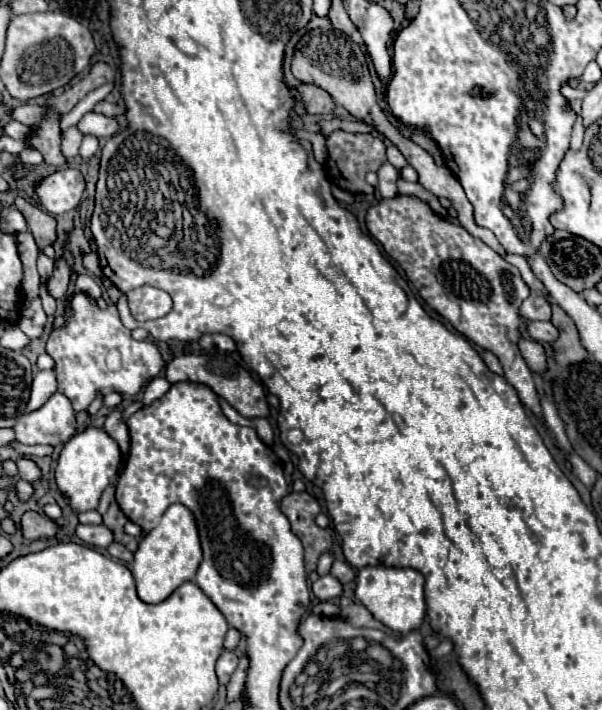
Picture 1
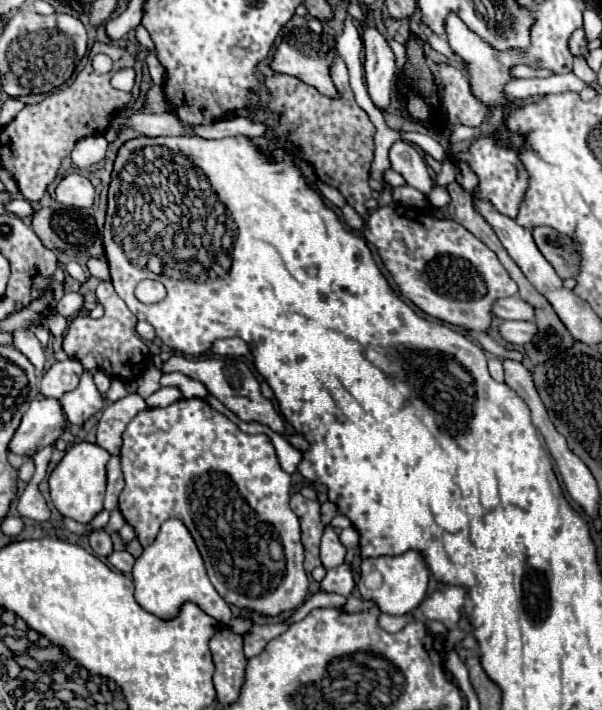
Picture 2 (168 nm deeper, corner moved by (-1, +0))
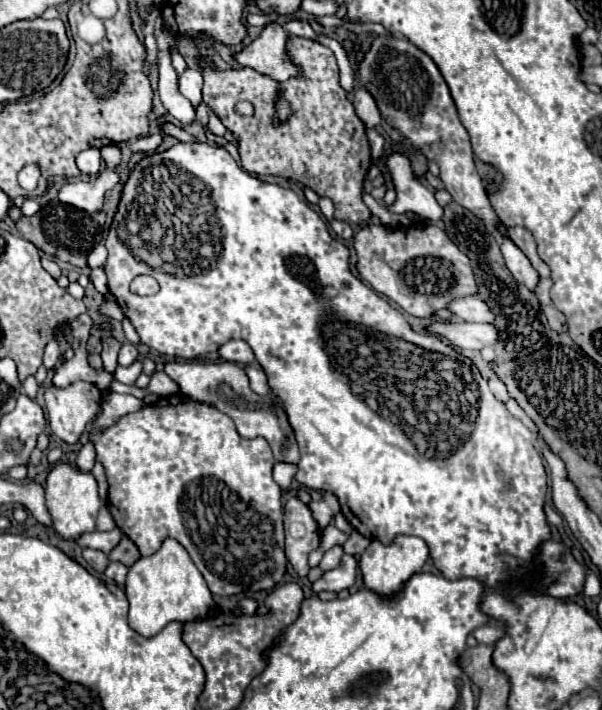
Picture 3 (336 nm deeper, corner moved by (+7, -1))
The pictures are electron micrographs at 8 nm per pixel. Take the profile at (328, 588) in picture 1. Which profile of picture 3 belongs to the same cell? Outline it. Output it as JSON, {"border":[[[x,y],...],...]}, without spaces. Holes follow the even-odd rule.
{"border":[[[343,554],[341,564],[335,570],[329,570],[323,574],[321,580],[313,582],[313,590],[329,590],[329,592],[339,592],[343,588],[351,588],[357,578],[357,560],[351,554]]]}

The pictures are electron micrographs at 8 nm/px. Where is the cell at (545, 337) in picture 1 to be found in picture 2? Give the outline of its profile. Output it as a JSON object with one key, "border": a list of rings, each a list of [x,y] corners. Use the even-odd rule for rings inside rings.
{"border":[[[503,321],[499,333],[505,341],[515,345],[525,345],[537,335],[537,325],[533,321]]]}

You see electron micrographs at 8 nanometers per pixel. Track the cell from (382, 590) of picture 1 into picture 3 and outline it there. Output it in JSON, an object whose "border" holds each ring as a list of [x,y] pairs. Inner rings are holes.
{"border":[[[399,534],[389,544],[383,544],[381,540],[373,538],[369,548],[363,552],[359,566],[363,572],[363,582],[369,590],[375,590],[377,594],[391,594],[391,590],[399,590],[399,586],[403,586],[403,582],[407,582],[411,574],[419,572],[427,558],[429,558],[429,548],[423,538]]]}

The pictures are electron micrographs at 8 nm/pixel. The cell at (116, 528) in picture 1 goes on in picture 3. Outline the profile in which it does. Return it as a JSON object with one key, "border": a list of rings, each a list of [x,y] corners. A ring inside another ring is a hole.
{"border":[[[123,536],[121,542],[109,552],[109,560],[111,562],[121,562],[125,566],[133,566],[139,558],[141,558],[141,554],[139,554],[137,546],[127,536]]]}

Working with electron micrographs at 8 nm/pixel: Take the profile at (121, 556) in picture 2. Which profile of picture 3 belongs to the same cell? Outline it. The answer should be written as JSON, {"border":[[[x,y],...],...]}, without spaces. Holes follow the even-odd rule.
{"border":[[[111,562],[111,564],[107,566],[107,570],[105,570],[105,576],[107,576],[109,580],[113,580],[119,588],[123,588],[125,576],[127,576],[127,566],[123,566],[121,562]]]}

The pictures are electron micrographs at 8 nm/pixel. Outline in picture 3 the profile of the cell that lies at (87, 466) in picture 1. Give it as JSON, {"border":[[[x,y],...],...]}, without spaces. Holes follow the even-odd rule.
{"border":[[[59,462],[53,472],[47,476],[47,486],[45,486],[45,498],[47,498],[47,508],[53,518],[53,528],[63,540],[77,540],[85,532],[95,530],[95,520],[99,514],[99,508],[103,506],[103,500],[97,492],[97,482],[93,474],[85,474],[75,470],[73,466]]]}

